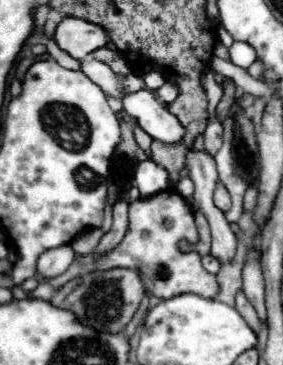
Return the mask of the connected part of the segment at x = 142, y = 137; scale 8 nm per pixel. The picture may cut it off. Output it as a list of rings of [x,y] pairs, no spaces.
[[[136,126],[136,128],[134,128],[134,136],[136,136],[138,146],[148,154],[148,160],[150,160],[150,158],[152,158],[152,156],[150,156],[150,142],[152,142],[152,138],[150,138],[150,136],[140,128],[140,126]]]

